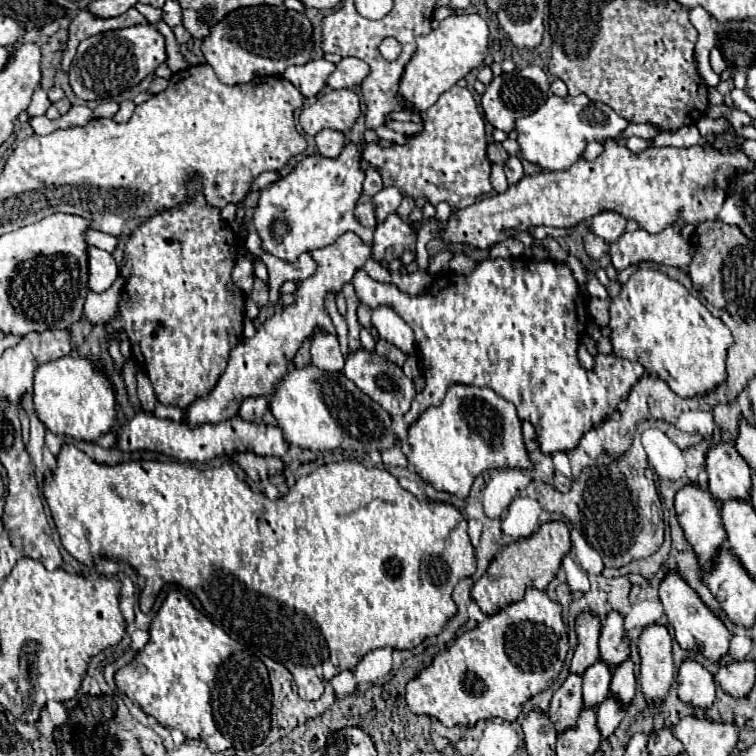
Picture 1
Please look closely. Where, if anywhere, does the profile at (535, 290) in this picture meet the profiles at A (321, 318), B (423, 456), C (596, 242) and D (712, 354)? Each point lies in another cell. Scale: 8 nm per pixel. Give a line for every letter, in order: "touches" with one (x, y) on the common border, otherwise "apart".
A: touches (354, 275)
B: touches (476, 386)
C: apart
D: touches (629, 360)

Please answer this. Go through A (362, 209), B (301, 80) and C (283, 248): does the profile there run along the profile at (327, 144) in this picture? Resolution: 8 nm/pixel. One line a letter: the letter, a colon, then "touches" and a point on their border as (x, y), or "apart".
A: apart
B: apart
C: touches (329, 156)

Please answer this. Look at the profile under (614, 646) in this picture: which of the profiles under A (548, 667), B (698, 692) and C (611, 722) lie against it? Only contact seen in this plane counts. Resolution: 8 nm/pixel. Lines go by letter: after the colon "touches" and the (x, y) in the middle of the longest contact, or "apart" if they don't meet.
A: apart
B: apart
C: apart

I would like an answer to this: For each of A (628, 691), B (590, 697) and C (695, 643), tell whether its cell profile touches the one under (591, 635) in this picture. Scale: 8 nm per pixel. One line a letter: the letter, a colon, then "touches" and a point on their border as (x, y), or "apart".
A: apart
B: touches (590, 664)
C: apart

